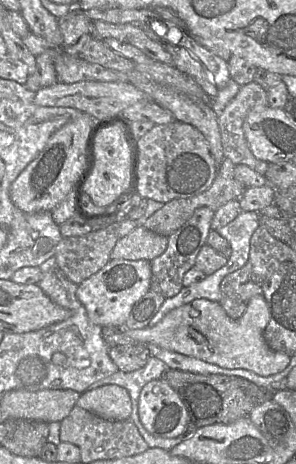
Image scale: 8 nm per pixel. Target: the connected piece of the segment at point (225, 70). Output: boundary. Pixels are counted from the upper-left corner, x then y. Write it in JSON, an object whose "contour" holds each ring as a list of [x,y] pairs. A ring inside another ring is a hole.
{"contour":[[[186,30],[182,34],[178,46],[189,50],[201,62],[218,89],[225,87],[230,80],[228,63],[198,43]]]}

